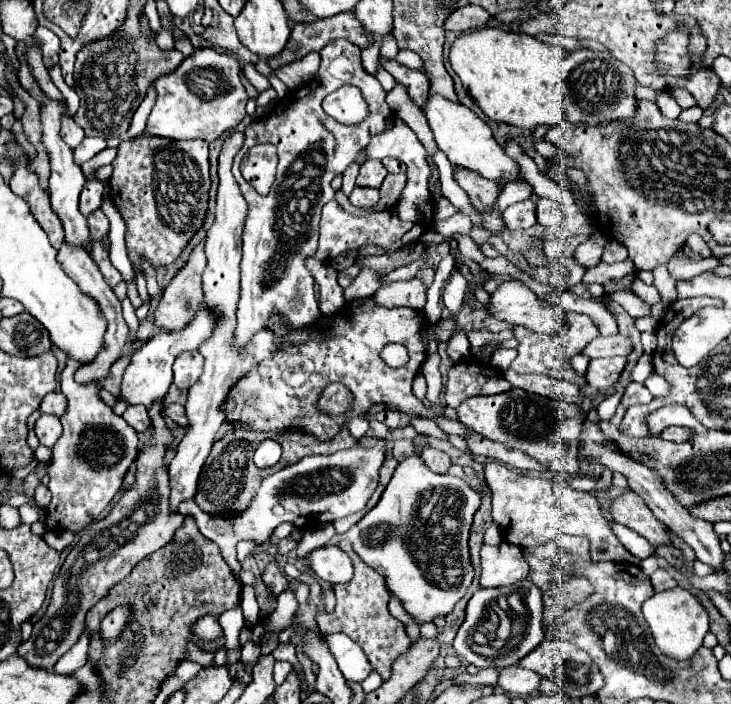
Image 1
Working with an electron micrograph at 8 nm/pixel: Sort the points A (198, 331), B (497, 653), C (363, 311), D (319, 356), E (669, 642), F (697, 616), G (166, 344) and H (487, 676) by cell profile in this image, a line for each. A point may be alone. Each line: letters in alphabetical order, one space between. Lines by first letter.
A G
B
C D
E F
H

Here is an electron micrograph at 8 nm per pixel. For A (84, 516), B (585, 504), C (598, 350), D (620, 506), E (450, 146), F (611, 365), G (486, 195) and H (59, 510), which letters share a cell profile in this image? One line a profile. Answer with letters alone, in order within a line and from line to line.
A H
B
C
D
E
F
G

